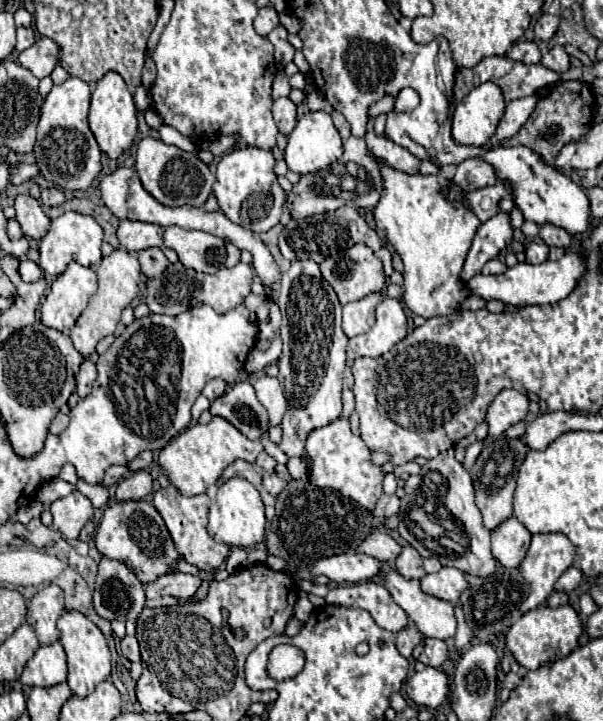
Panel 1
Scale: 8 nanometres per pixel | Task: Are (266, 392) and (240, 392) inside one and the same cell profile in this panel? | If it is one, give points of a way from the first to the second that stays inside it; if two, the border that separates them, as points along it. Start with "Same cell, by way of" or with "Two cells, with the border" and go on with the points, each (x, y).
Two cells, with the border (252, 381), (253, 387), (256, 391), (257, 399), (261, 402), (261, 405), (263, 405), (263, 407), (265, 407), (265, 409), (267, 410), (270, 428)

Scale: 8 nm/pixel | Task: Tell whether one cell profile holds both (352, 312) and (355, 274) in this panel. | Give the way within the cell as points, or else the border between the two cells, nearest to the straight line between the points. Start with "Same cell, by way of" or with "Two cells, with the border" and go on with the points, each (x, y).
Two cells, with the border (342, 306), (347, 305), (347, 303), (352, 303), (353, 301), (358, 301), (359, 299), (362, 299), (363, 297), (370, 295), (371, 293), (383, 292)

